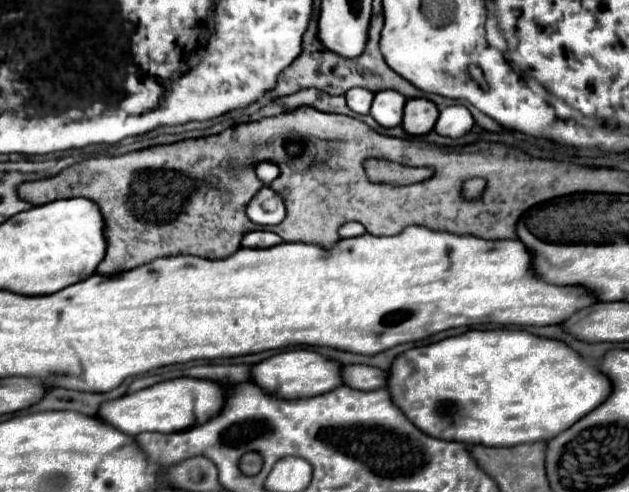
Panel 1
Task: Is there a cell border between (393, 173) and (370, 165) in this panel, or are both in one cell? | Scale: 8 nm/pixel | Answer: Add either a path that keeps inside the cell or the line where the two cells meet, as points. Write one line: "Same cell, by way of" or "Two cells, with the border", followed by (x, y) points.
Same cell, by way of (381, 169)

